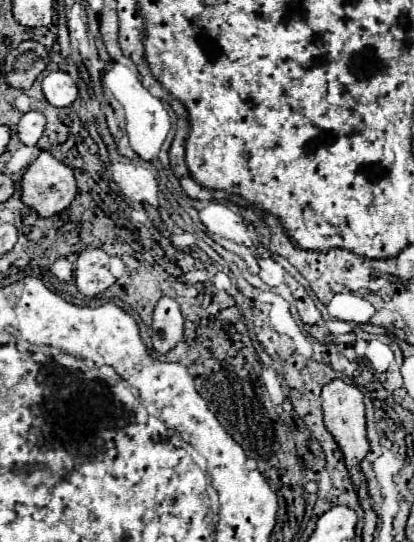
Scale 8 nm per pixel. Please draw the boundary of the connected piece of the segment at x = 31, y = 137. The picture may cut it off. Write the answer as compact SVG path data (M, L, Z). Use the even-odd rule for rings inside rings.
M29 111L17 123L19 141L25 143L25 145L35 145L39 141L39 137L43 135L43 129L45 129L45 117L43 117L43 113Z

